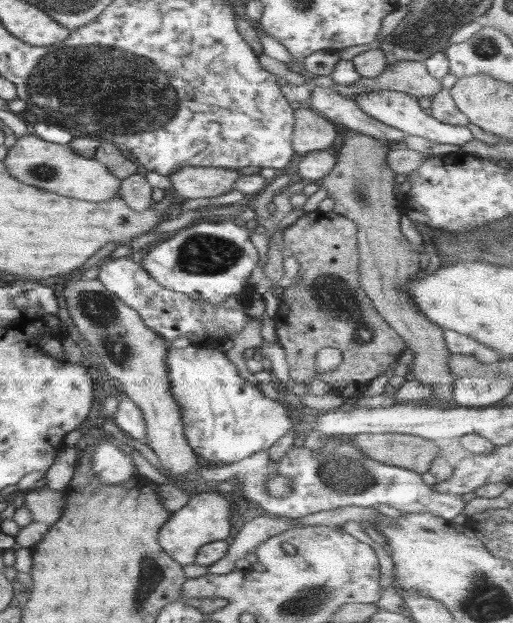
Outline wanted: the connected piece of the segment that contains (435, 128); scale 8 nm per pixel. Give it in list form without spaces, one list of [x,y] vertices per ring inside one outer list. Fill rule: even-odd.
[[[374,90],[368,94],[360,94],[354,100],[364,113],[388,126],[404,131],[407,135],[422,136],[422,138],[438,142],[438,144],[456,144],[460,147],[474,140],[474,133],[468,129],[467,125],[450,125],[432,118],[418,104],[418,99],[408,96],[406,93],[396,92],[396,90]]]

